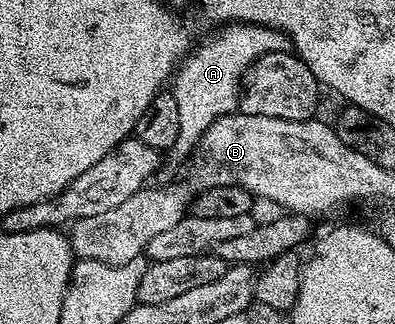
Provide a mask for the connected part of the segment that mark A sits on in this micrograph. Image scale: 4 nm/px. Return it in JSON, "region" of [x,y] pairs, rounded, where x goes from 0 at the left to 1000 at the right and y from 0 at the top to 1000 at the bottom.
{"region":[[[577,68],[559,86],[567,90],[542,102],[499,160],[494,151],[448,207],[433,250],[430,281],[441,315],[451,315],[451,438],[441,438],[430,481],[446,494],[471,491],[476,466],[504,448],[527,392],[557,358],[600,343],[608,315],[608,247],[618,219],[656,173],[686,160],[727,160],[734,148],[732,114],[696,86],[666,90],[656,74],[605,68]]]}

